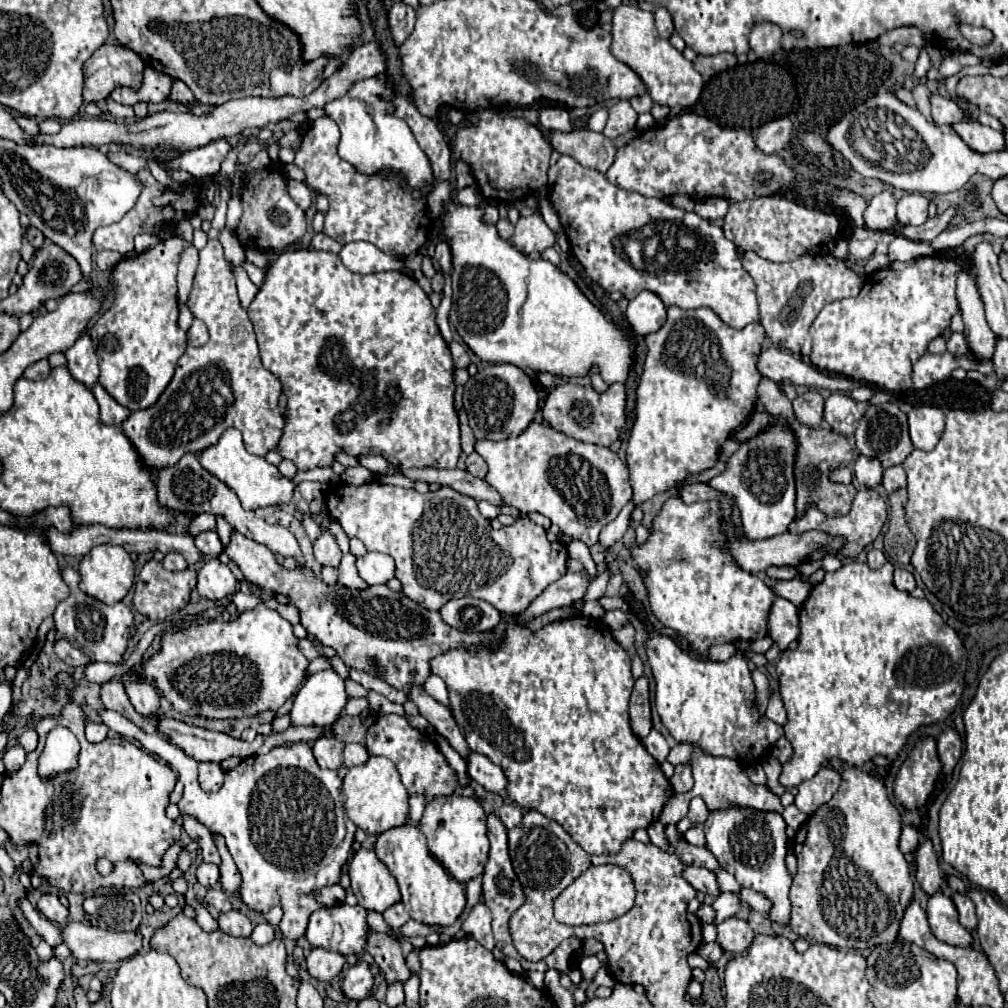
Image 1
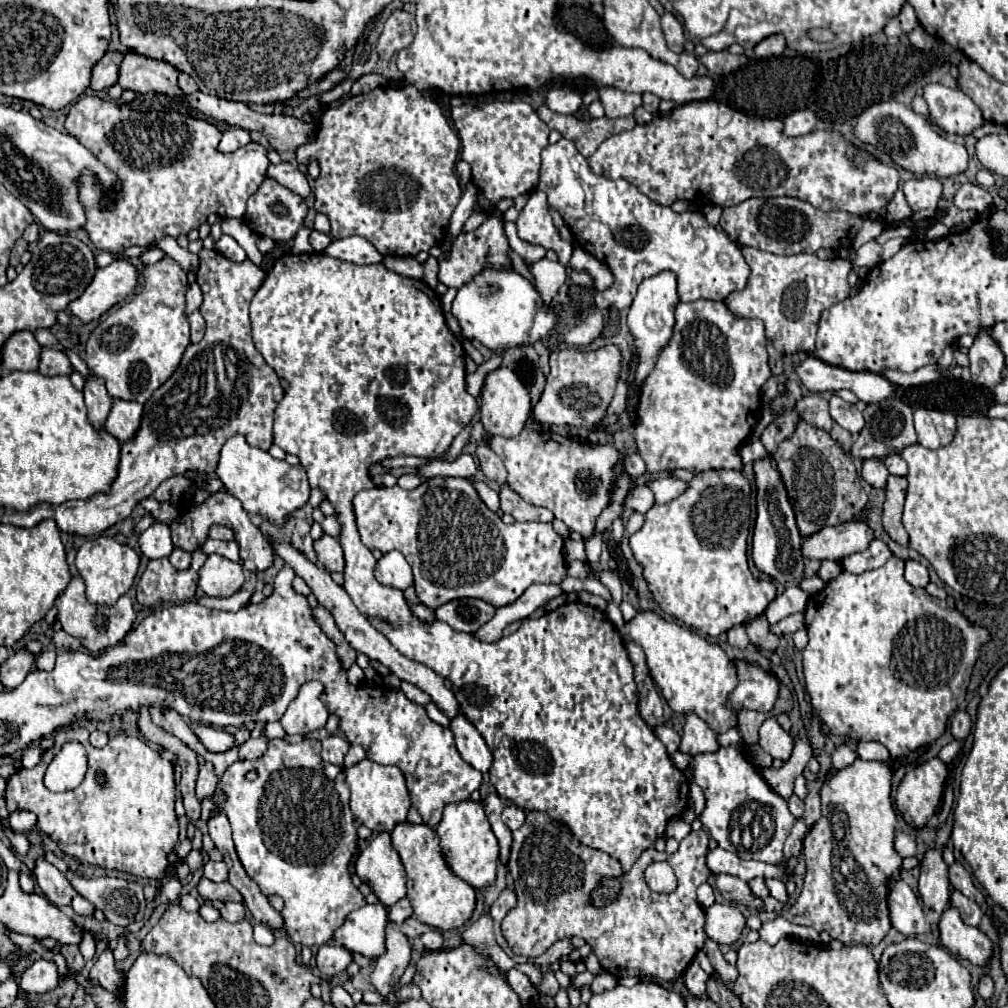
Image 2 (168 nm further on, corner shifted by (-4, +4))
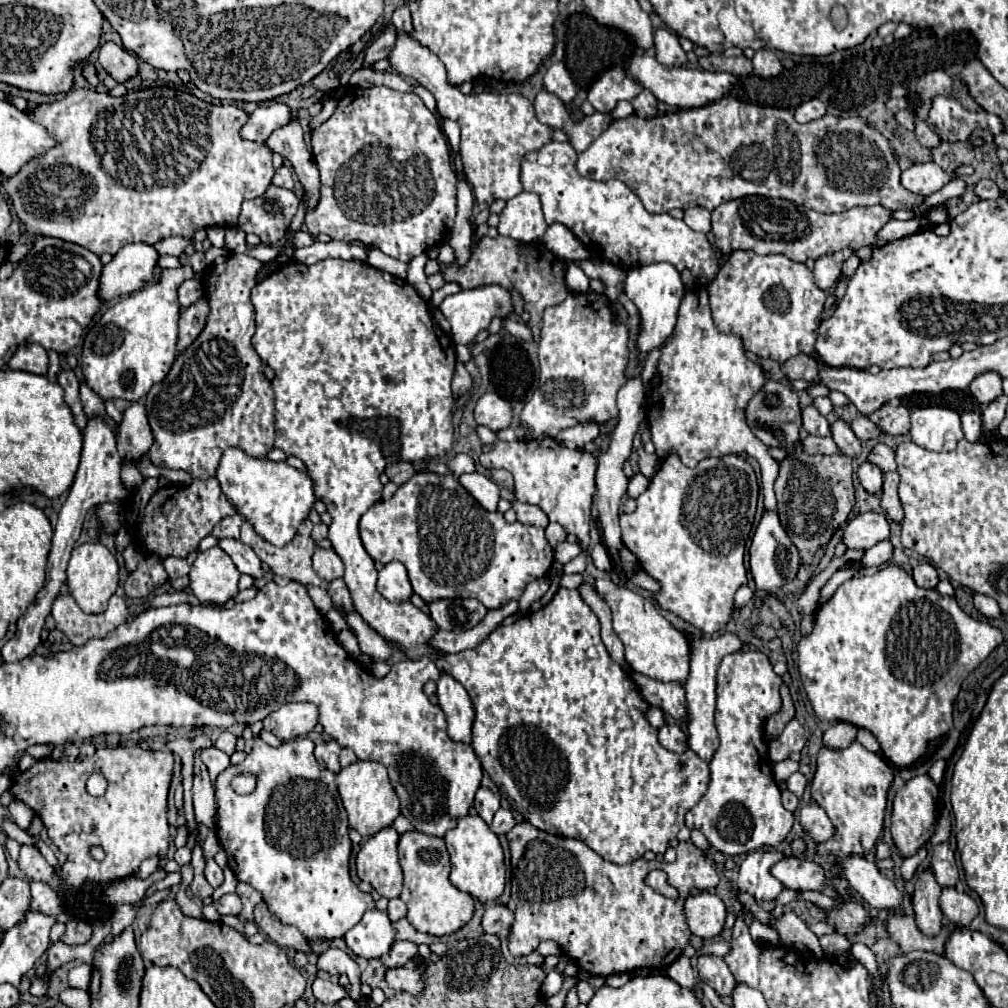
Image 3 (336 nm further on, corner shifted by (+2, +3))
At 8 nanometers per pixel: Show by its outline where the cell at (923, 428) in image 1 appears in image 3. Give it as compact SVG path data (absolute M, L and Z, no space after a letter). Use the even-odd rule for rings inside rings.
M926 407L912 411L910 437L928 451L952 451L964 437L960 415L944 407Z

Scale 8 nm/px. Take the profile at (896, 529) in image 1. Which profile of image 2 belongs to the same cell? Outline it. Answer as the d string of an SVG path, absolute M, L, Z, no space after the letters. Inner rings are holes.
M890 476L886 484L886 500L882 506L882 524L894 542L900 546L908 544L908 534L902 526L902 508L908 482L904 476Z

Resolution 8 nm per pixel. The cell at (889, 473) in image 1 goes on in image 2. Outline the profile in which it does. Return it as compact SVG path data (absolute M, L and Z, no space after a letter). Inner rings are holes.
M898 454L886 456L886 458L884 458L884 464L886 464L888 472L894 474L894 476L906 476L906 474L908 474L908 466L906 466L906 462L904 462Z

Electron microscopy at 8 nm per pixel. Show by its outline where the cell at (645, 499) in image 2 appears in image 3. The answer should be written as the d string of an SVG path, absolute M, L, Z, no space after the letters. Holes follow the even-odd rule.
M636 473L636 477L632 477L628 481L628 491L626 495L632 497L632 499L638 499L638 495L642 495L642 491L646 491L646 487L650 485L650 481L642 475L642 473Z

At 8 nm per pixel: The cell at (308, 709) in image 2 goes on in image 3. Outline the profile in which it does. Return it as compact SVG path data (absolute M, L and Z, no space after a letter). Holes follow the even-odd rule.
M286 703L264 719L264 729L276 737L290 741L308 735L318 723L318 707L312 703Z

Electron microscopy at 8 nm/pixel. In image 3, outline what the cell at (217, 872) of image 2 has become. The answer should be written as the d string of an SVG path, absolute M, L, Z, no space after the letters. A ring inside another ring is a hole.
M208 859L208 861L206 861L206 871L204 871L204 875L206 875L208 883L210 883L214 889L220 887L222 881L224 881L224 873L222 873L222 869L216 865L214 859Z

